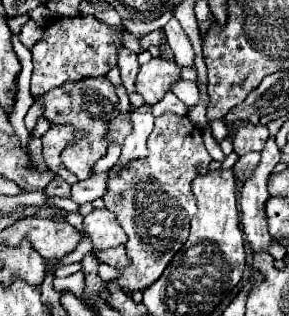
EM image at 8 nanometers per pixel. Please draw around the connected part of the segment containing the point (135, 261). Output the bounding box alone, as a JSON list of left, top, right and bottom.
[104,112,212,294]

